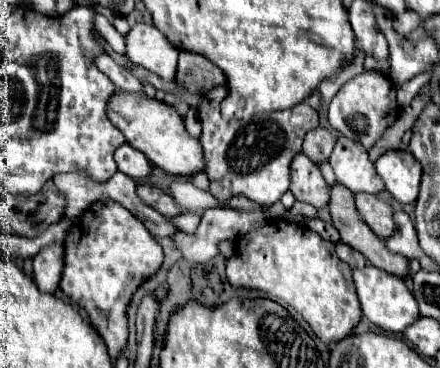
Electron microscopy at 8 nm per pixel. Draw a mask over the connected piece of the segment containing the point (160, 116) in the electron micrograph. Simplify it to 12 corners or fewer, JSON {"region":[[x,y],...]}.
{"region":[[116,89],[108,117],[172,175],[204,169],[174,107]]}

